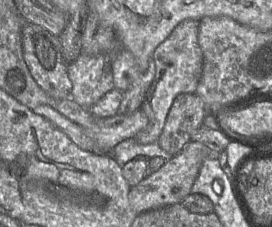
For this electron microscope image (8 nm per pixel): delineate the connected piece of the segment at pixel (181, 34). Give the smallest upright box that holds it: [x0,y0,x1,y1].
[133,20,203,144]

